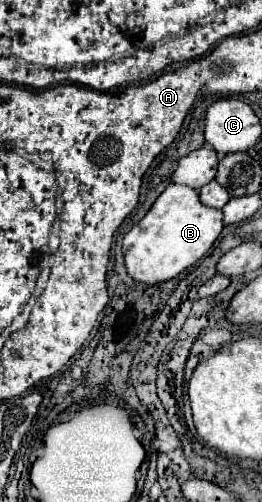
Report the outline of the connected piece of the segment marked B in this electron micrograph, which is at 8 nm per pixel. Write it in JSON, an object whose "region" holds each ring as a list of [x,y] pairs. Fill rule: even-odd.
{"region":[[[170,184],[152,204],[148,214],[124,236],[124,258],[128,274],[144,284],[158,284],[176,278],[212,248],[224,228],[222,218],[224,216],[220,210],[208,208],[200,202],[198,190]]]}

